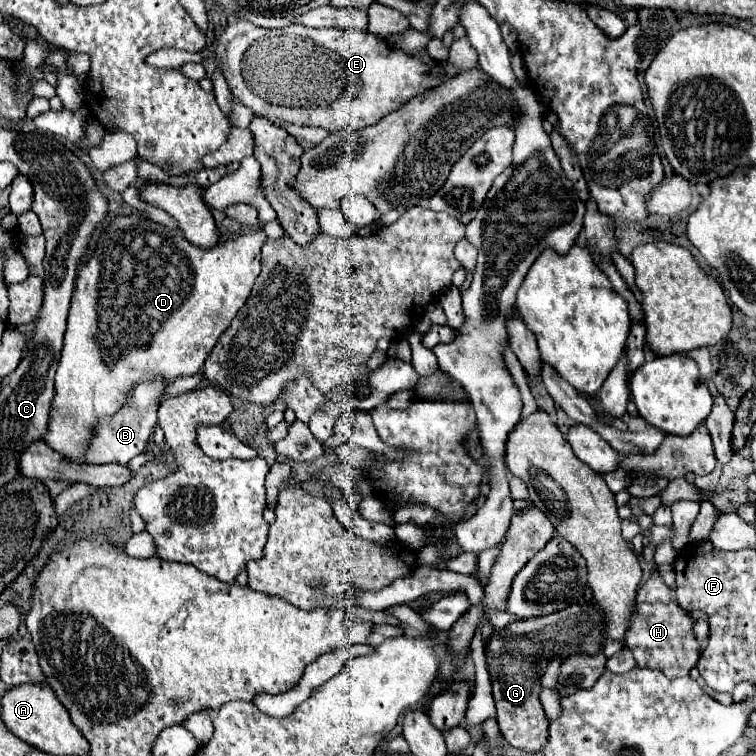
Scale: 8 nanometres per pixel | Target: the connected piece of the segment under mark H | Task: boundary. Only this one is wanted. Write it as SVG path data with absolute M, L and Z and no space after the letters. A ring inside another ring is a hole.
M653 572L651 578L637 590L635 610L629 618L629 628L625 634L625 646L633 652L637 666L657 668L669 678L689 676L691 668L699 658L699 642L693 636L693 618L679 608L675 590L665 586L663 578Z

